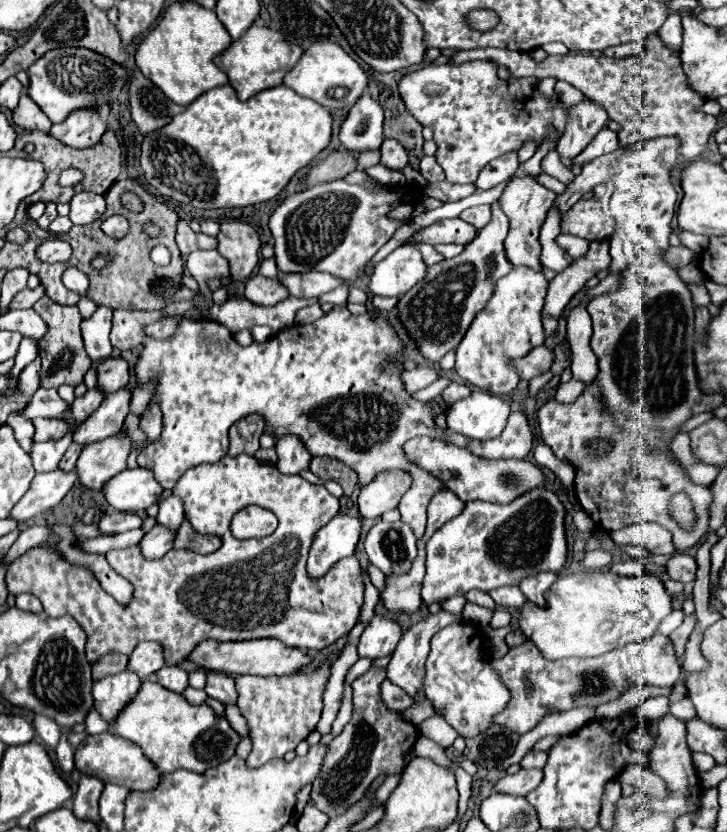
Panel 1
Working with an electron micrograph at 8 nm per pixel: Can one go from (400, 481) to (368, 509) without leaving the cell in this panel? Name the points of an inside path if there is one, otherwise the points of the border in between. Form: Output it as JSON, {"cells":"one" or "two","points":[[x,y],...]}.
{"cells":"one","points":[[385,494]]}

